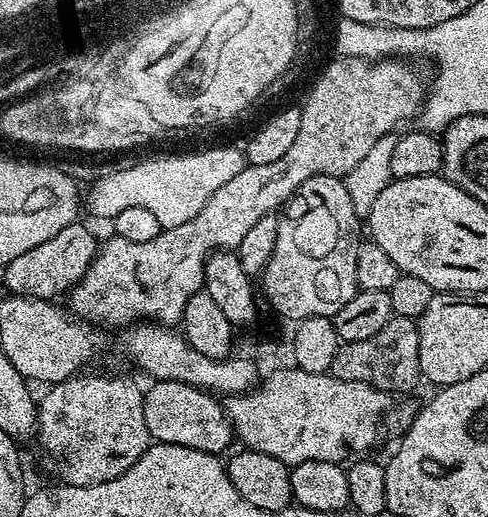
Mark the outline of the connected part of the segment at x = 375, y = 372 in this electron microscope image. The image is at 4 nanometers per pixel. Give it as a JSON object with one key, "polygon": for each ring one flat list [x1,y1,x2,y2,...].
{"polygon":[[394,316,380,334,372,334,372,338,364,338,360,342,343,343,334,359,332,372,341,380,364,382,387,394,406,392,416,387,422,376,418,321,407,316]]}

